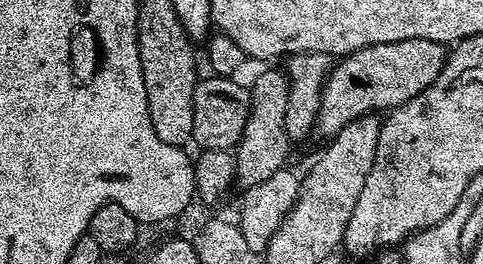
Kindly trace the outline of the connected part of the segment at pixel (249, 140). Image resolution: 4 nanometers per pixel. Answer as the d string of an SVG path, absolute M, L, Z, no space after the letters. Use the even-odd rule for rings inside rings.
M284 71L261 72L251 83L249 97L249 117L247 126L243 126L241 141L235 149L236 179L241 182L242 189L255 186L259 182L267 182L271 174L286 167L285 159L289 156L291 141L285 133L285 111L287 110L287 94L289 78Z

